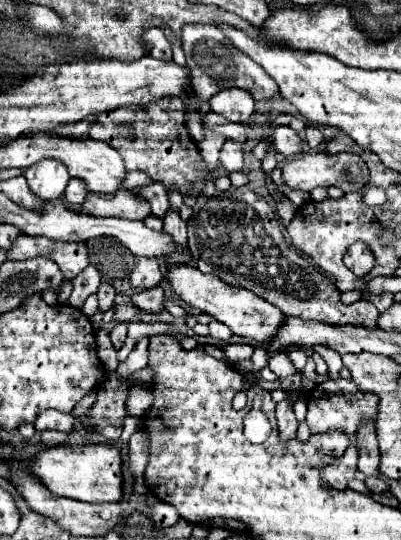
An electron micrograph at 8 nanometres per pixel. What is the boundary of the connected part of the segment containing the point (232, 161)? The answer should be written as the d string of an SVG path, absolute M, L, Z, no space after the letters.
M228 139L228 141L224 143L224 147L220 149L220 163L226 167L228 173L242 171L242 165L244 165L242 157L244 157L244 155L242 155L242 143L238 143L238 141Z

